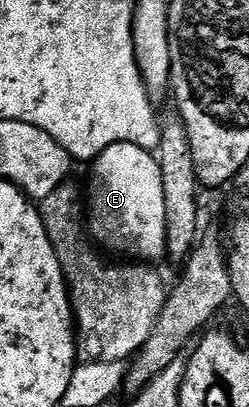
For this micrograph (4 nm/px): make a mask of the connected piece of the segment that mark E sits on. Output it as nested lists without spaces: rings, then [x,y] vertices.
[[[113,143],[92,160],[91,167],[88,231],[93,242],[123,251],[123,256],[134,261],[165,260],[164,190],[159,160],[140,145]]]

